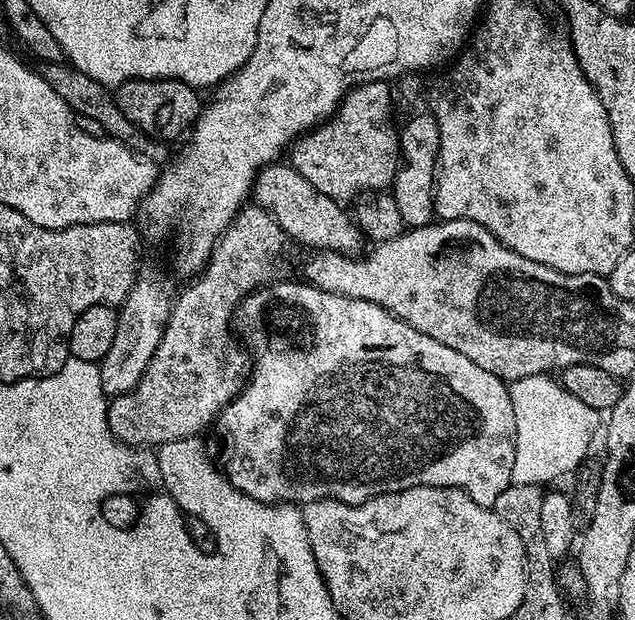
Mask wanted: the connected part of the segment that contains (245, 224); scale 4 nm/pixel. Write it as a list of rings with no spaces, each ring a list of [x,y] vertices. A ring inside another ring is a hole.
[[[255,205],[241,207],[232,224],[216,242],[207,267],[189,282],[193,283],[181,295],[179,292],[175,296],[168,324],[164,326],[162,341],[158,341],[158,349],[154,351],[154,357],[136,388],[125,395],[115,396],[109,402],[109,427],[118,441],[127,446],[157,449],[166,442],[199,436],[202,433],[200,431],[219,420],[224,406],[239,395],[250,375],[249,352],[237,342],[234,335],[232,340],[228,326],[233,326],[241,301],[269,282],[272,258],[283,253],[284,243],[286,244],[284,230],[269,211]]]

